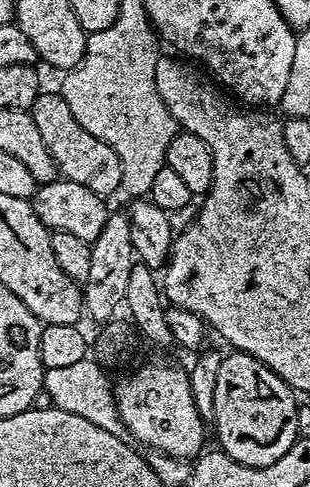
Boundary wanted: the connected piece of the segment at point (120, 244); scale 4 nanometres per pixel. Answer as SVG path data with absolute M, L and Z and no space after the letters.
M120 188L113 192L106 202L110 211L107 223L104 224L99 239L92 242L90 274L83 285L83 307L86 314L90 314L98 323L111 321L116 316L117 307L124 304L132 265L135 262L129 216L122 210L128 201L129 196L125 189Z

